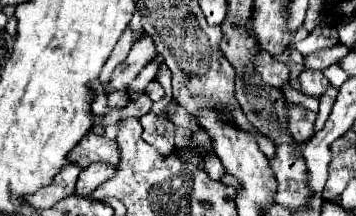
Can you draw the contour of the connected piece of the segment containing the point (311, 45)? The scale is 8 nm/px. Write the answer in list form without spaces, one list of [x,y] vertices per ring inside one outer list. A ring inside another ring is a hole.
[[[317,26],[304,40],[292,45],[304,56],[322,48],[332,47],[338,42],[338,33],[333,26]]]

